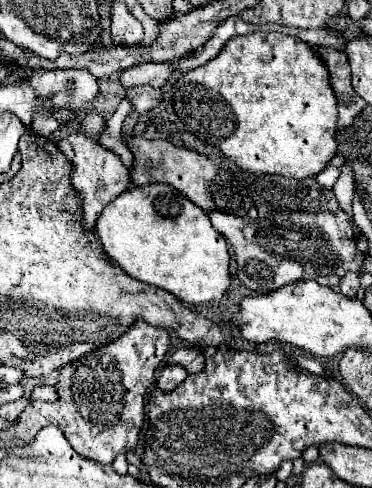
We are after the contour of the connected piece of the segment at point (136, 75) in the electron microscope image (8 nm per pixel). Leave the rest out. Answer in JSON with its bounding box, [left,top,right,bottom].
[120,62,172,88]

